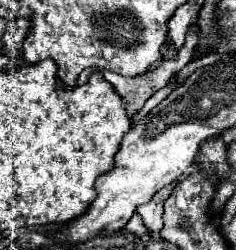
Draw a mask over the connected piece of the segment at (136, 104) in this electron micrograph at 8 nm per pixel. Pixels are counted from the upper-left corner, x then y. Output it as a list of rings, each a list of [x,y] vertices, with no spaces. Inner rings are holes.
[[[193,22],[189,26],[185,40],[187,42],[181,46],[177,60],[161,62],[153,72],[145,74],[143,78],[141,76],[135,76],[135,78],[121,76],[121,74],[109,70],[99,69],[102,74],[105,74],[105,78],[109,78],[109,82],[115,86],[119,96],[125,100],[125,108],[127,108],[129,118],[135,112],[139,112],[143,108],[143,104],[147,102],[147,98],[151,98],[159,88],[163,88],[169,82],[169,78],[173,74],[177,74],[193,58],[193,48],[199,44],[199,24]]]

